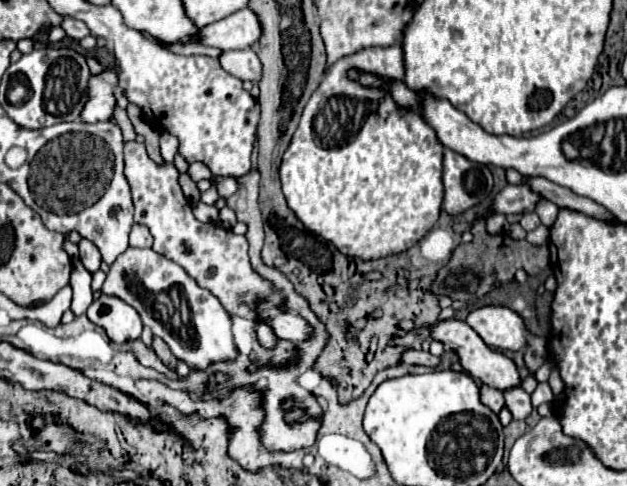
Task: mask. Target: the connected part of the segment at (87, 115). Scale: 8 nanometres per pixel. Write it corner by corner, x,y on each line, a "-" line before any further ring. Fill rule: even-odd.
103,69
101,73
91,75
87,85
87,103
79,119
85,123
111,121
117,105
115,87
117,87
117,73
113,69

